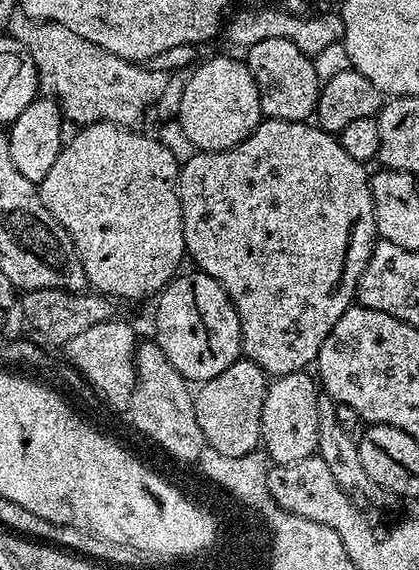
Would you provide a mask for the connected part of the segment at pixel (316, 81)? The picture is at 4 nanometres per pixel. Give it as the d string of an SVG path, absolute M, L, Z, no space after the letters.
M262 39L246 51L246 64L254 75L254 81L260 92L260 111L265 118L283 121L308 121L315 114L320 98L320 76L316 73L316 62L307 57L290 39Z

